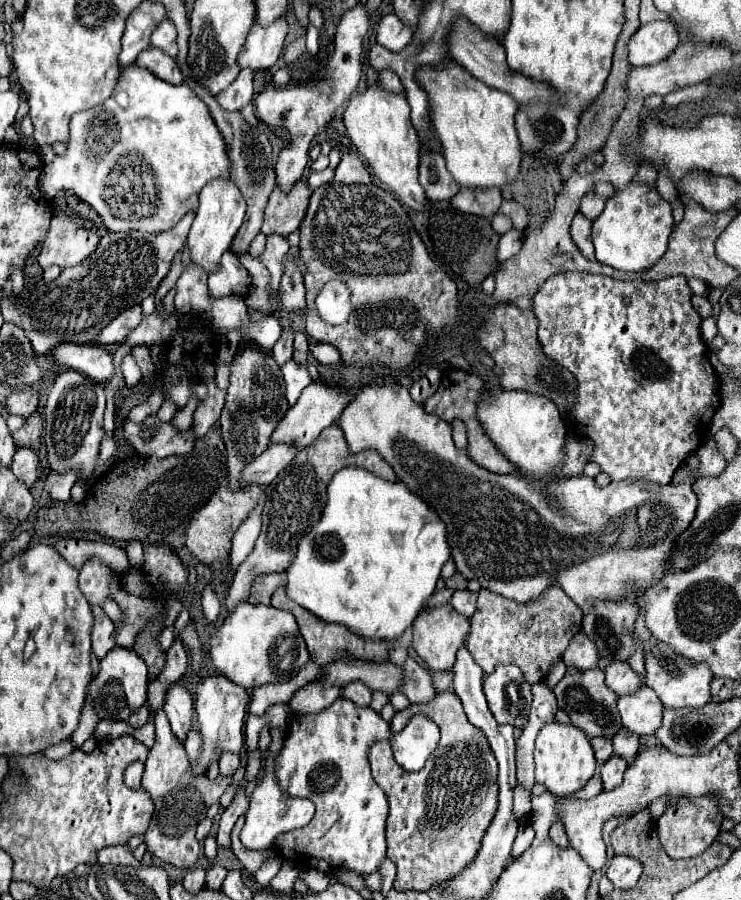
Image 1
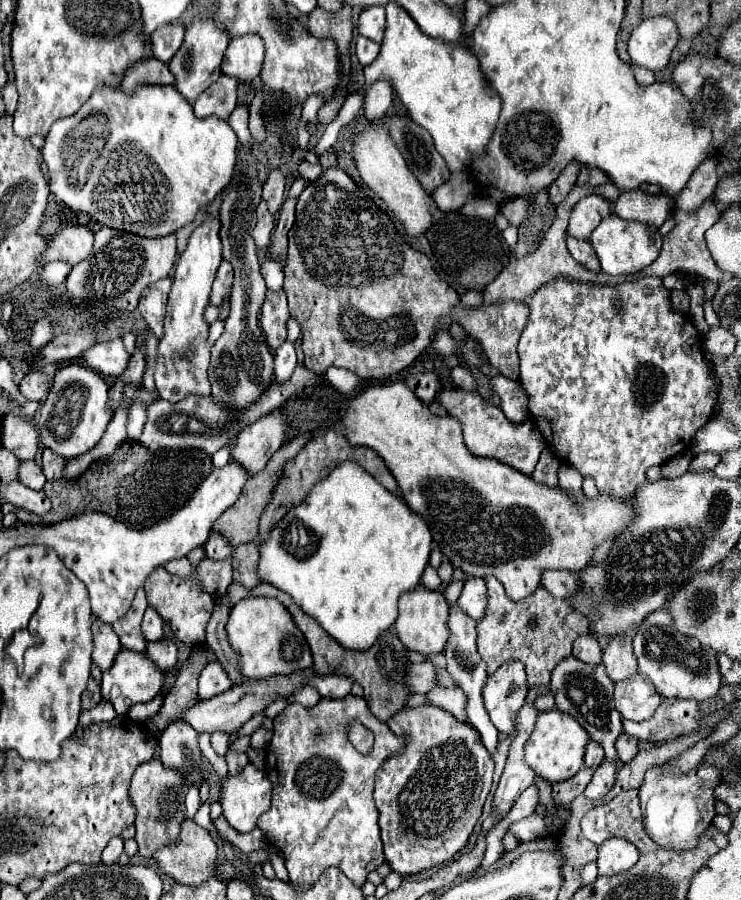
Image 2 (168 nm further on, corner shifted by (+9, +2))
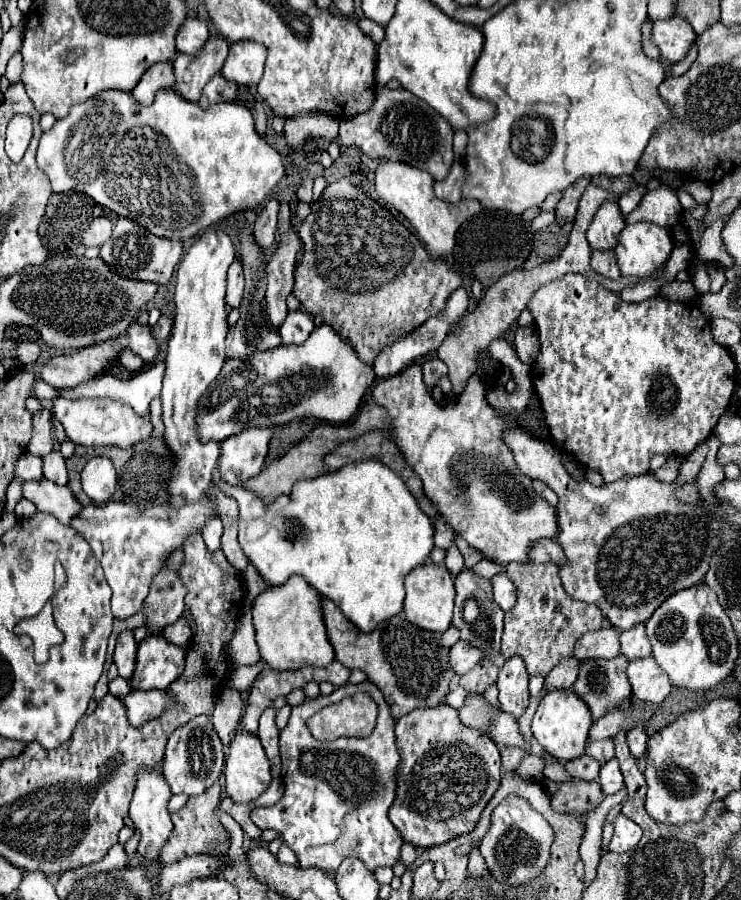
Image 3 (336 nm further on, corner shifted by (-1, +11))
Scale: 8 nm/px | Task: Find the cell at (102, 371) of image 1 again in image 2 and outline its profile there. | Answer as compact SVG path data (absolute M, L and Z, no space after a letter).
M115 338L115 340L91 346L81 354L81 360L85 362L85 366L93 368L95 372L117 378L127 368L129 354L123 346L123 340Z

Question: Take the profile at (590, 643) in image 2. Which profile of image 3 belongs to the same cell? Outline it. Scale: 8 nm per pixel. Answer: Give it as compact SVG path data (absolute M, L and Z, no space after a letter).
M603 627L585 633L575 645L575 659L613 659L619 655L619 631Z

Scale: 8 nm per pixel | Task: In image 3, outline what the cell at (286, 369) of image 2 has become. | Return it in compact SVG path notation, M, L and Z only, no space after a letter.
M299 309L295 313L289 311L289 317L283 321L279 329L279 335L283 339L283 345L301 345L305 343L305 339L313 329L315 329L313 317L309 317L309 313L305 313L303 309Z

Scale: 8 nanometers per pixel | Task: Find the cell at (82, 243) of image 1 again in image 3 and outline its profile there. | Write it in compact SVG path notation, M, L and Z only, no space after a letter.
M97 217L93 223L91 223L91 227L81 235L81 243L85 245L85 247L101 247L107 239L109 239L109 235L111 235L111 227L113 227L113 223L107 219L107 217Z

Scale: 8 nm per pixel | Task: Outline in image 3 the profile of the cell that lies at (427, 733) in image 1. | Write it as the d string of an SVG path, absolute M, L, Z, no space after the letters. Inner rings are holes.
M371 681L359 685L337 687L331 695L305 699L293 707L289 723L279 733L281 749L281 781L283 797L273 807L259 807L251 811L251 819L259 829L277 831L289 849L297 855L299 867L317 867L325 873L335 873L337 865L345 857L357 857L369 871L377 867L395 865L399 861L399 849L403 845L397 829L387 817L387 811L395 799L395 767L399 753L395 749L395 719L383 701L381 691ZM355 693L369 693L379 707L377 727L365 737L339 737L335 741L317 741L309 733L305 721L323 709Z

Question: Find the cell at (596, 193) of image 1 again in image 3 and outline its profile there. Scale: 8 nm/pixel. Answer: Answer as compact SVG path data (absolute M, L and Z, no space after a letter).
M603 201L593 215L593 221L587 229L587 241L593 249L613 249L613 241L617 241L617 233L625 217L619 211L619 205L613 201Z

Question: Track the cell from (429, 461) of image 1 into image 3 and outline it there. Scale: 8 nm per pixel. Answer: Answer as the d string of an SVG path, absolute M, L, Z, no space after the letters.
M413 363L403 373L379 381L371 397L387 411L387 431L409 461L409 467L421 477L431 505L485 559L499 565L525 565L531 563L529 551L533 543L557 539L555 507L535 493L533 479L517 469L513 455L501 441L501 431L517 423L491 409L479 377L469 379L467 391L459 401L439 407L423 383L421 365Z

